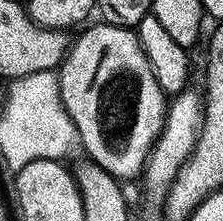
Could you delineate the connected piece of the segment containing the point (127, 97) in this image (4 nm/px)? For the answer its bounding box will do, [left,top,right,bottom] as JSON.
[59,25,167,180]

